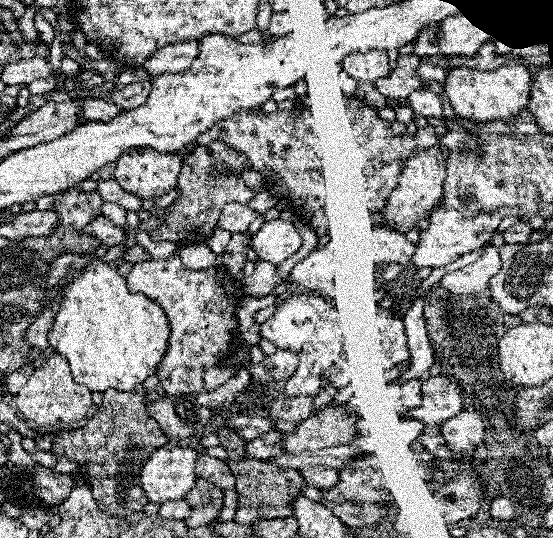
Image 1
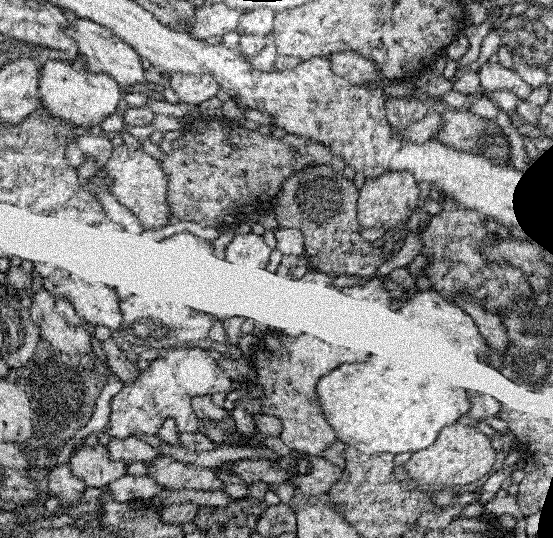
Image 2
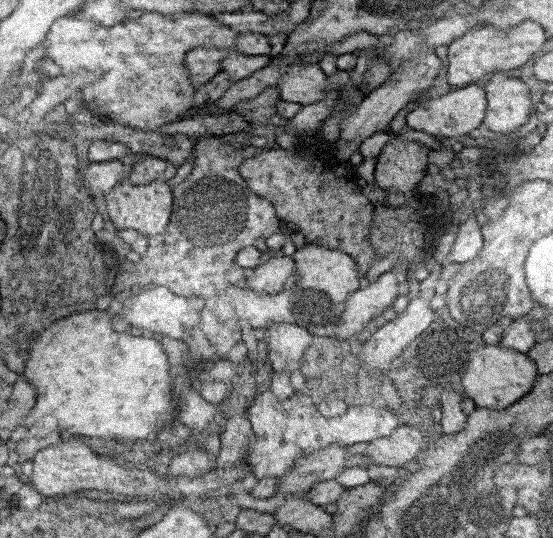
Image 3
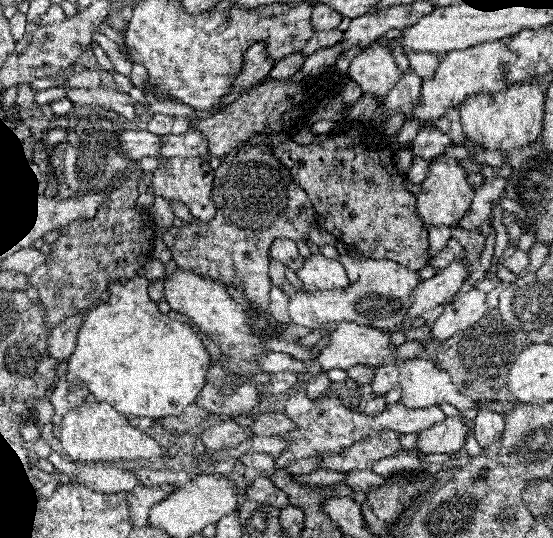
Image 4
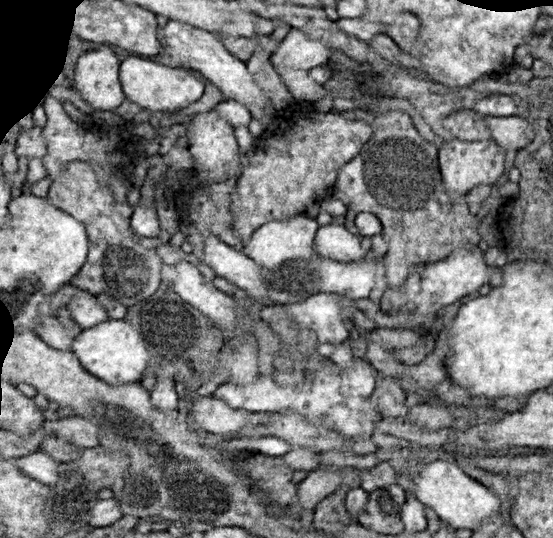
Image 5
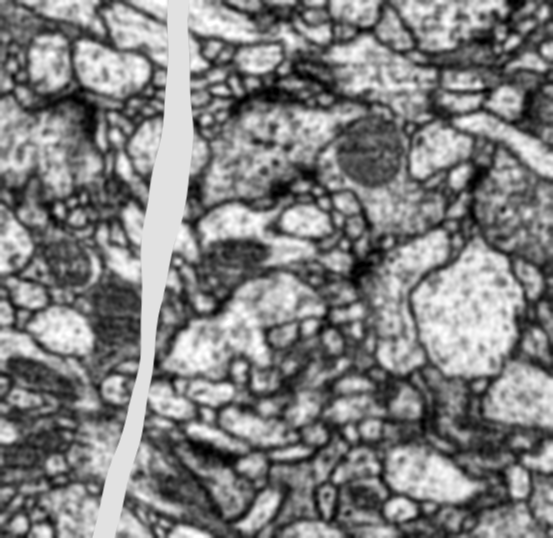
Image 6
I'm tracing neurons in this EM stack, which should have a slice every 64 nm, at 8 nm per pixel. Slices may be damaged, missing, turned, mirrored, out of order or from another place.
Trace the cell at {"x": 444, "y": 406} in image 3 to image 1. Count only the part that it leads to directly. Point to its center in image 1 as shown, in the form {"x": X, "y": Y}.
{"x": 462, "y": 432}

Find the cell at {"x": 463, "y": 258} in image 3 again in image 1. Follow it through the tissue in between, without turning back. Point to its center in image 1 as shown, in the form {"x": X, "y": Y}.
{"x": 519, "y": 234}

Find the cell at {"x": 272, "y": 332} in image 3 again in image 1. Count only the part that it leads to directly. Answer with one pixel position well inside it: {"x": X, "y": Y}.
{"x": 335, "y": 348}

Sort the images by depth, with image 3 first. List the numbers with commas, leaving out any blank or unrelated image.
3, 5, 4, 6, 2, 1

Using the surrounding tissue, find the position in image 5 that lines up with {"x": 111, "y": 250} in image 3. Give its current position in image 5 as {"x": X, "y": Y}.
{"x": 503, "y": 202}

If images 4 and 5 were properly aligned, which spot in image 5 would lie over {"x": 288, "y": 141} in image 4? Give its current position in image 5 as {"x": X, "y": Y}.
{"x": 369, "y": 118}

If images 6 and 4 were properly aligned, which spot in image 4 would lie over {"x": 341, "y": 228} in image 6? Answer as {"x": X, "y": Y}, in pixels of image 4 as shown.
{"x": 294, "y": 278}

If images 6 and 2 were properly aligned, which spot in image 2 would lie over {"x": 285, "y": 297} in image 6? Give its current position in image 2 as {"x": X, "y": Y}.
{"x": 201, "y": 371}

